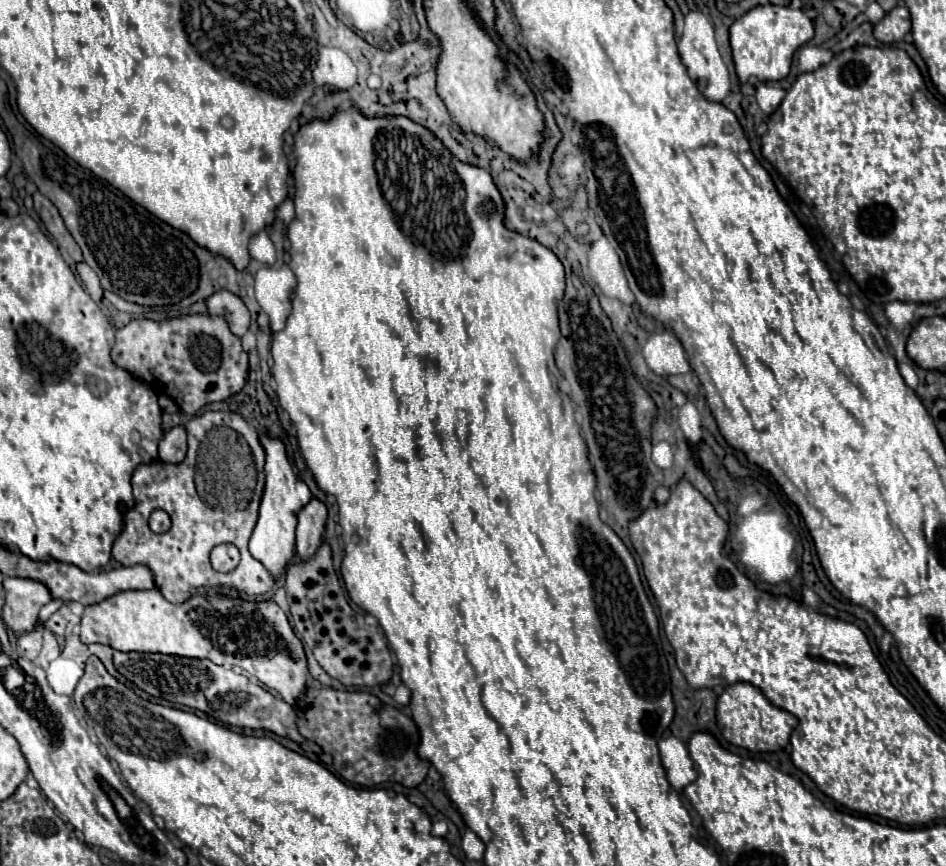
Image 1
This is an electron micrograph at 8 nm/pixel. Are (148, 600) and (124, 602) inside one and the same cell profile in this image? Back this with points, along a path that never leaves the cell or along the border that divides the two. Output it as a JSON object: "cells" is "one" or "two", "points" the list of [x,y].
{"cells":"one","points":[[136,599]]}

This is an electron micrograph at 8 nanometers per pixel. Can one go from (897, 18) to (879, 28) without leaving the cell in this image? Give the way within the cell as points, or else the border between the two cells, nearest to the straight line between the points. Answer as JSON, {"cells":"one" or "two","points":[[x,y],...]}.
{"cells":"one","points":[[889,26]]}

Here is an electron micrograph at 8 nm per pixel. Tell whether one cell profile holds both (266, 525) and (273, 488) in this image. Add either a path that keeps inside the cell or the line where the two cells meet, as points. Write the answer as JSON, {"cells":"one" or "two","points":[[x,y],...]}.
{"cells":"one","points":[[267,504]]}

